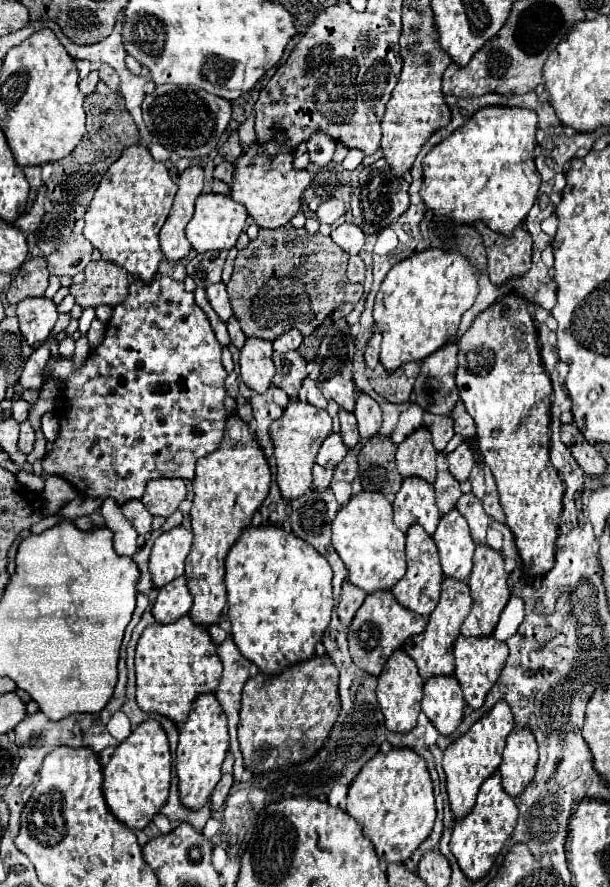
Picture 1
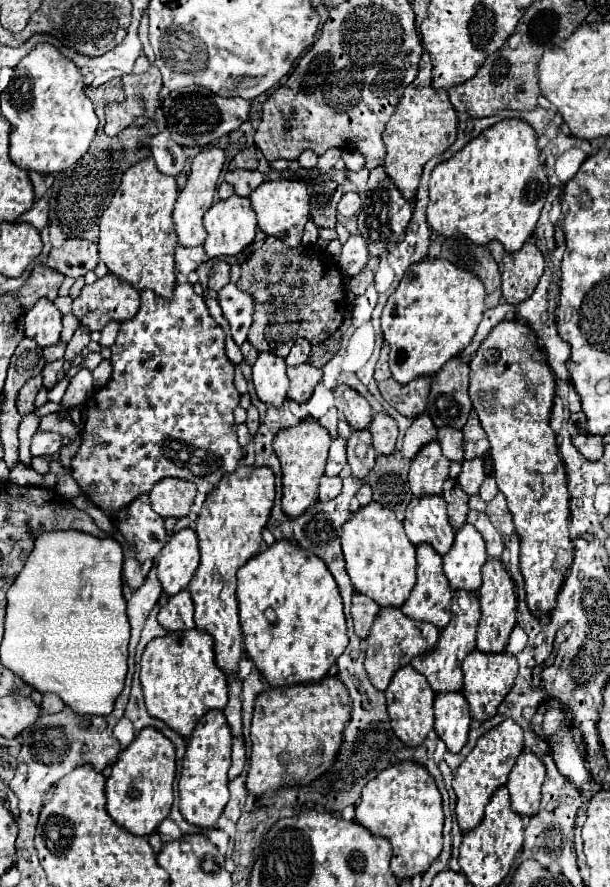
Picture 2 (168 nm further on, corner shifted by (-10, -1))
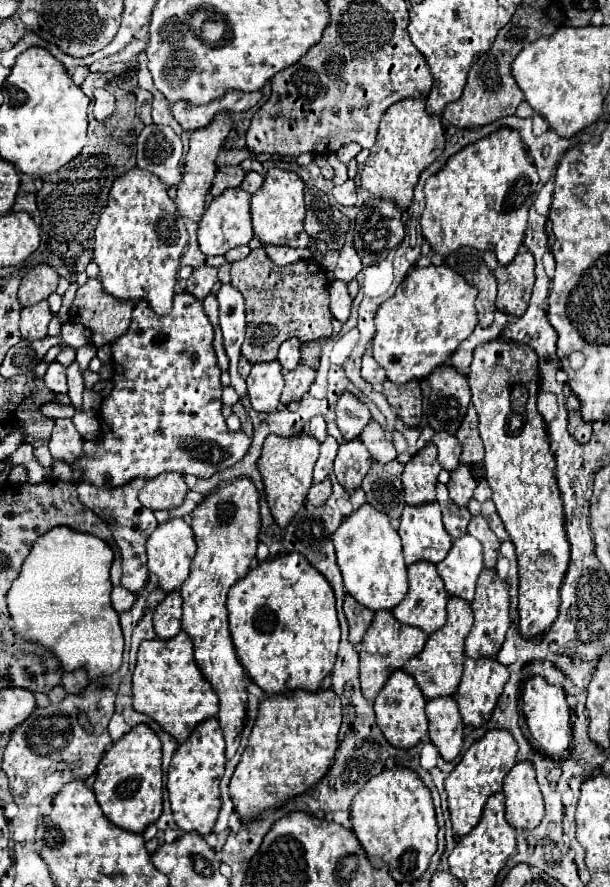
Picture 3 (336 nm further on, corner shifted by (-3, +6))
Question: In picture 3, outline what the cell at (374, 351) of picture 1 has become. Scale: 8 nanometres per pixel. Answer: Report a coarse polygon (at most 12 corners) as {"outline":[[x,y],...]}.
{"outline":[[373,348],[363,354],[361,376],[375,388],[387,378]]}

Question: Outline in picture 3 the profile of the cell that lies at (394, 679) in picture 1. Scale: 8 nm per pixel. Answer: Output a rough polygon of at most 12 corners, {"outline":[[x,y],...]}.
{"outline":[[389,676],[375,698],[389,744],[411,748],[427,732],[427,700],[413,676]]}

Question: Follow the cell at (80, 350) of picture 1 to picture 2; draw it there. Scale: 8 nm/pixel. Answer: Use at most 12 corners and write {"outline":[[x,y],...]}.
{"outline":[[78,371],[64,393],[56,413],[68,417],[68,409],[84,403],[92,391],[92,373]]}

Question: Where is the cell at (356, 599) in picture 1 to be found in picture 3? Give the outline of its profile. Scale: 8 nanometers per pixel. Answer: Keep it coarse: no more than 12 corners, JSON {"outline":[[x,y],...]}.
{"outline":[[345,596],[343,612],[349,640],[359,644],[373,614],[367,606]]}

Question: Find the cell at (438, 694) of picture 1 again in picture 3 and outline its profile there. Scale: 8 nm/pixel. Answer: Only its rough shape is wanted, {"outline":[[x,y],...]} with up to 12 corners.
{"outline":[[453,696],[427,702],[429,738],[445,760],[463,746]]}

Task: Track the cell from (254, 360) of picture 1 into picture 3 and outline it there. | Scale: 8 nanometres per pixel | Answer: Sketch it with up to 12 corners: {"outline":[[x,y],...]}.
{"outline":[[277,360],[253,364],[247,392],[257,412],[275,412],[283,390]]}

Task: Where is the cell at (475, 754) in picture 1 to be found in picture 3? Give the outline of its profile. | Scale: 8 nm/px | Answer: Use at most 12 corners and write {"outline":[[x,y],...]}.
{"outline":[[487,730],[445,780],[465,836],[517,762],[511,732]]}

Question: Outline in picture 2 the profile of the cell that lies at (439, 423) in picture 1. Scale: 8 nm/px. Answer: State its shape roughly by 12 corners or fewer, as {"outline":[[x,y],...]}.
{"outline":[[438,429],[438,443],[450,461],[464,461],[462,431]]}

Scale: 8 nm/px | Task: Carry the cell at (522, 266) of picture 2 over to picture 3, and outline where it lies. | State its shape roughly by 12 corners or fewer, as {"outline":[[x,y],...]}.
{"outline":[[491,250],[497,278],[497,310],[521,316],[535,284],[535,258],[517,252],[503,266]]}

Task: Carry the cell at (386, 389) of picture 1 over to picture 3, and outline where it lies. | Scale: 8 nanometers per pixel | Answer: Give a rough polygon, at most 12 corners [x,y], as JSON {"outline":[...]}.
{"outline":[[383,382],[395,414],[417,426],[423,410],[421,382]]}

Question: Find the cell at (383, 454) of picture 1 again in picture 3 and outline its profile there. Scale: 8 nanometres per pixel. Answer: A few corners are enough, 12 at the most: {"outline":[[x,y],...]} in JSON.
{"outline":[[397,458],[373,462],[361,484],[367,502],[391,520],[405,506]]}

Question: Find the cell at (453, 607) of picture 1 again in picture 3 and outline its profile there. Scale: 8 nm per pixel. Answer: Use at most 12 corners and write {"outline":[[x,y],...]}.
{"outline":[[449,596],[445,626],[403,670],[427,700],[457,692],[471,604]]}

